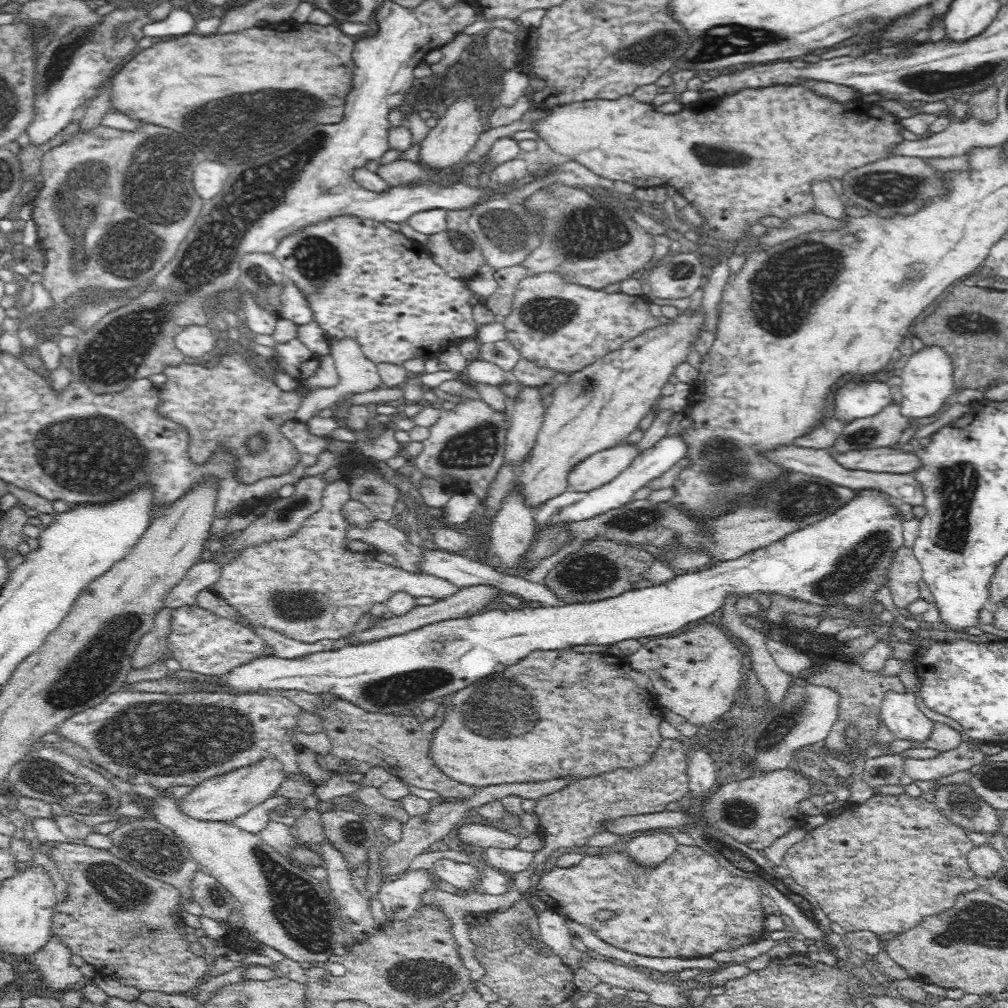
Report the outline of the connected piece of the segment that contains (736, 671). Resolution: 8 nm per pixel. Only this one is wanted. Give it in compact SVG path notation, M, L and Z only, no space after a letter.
M702 623L680 633L678 636L654 638L642 643L634 654L626 655L625 660L632 669L643 672L650 680L655 690L658 703L669 708L674 714L682 716L686 722L696 727L710 725L715 718L727 712L734 702L737 688L741 684L743 659L748 654L743 652L732 638L726 634L720 625Z

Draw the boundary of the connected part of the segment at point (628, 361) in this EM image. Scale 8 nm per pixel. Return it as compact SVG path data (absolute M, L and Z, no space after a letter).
M702 308L678 309L678 314L670 317L666 324L644 329L582 370L570 373L565 383L553 385L534 449L522 467L502 466L489 489L487 508L481 514L483 520L479 525L488 524L500 508L500 501L516 484L523 488L526 503L534 508L568 490L566 476L574 464L596 452L623 444L661 397L662 386L670 380L678 364L693 356L691 349L706 330L706 322L708 318Z

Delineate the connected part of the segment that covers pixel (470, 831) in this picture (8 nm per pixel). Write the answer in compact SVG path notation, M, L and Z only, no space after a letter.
M470 824L464 825L458 829L459 840L473 848L479 846L482 850L485 848L518 848L520 838L510 834L507 830L497 829L488 825Z

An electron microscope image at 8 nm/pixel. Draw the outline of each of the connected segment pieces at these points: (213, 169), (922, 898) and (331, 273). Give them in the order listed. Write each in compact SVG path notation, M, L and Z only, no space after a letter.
M204 159L195 165L192 185L204 200L214 200L228 178L230 168L216 161Z
M906 792L900 795L872 795L866 802L860 803L859 806L854 806L852 810L846 810L838 814L834 819L828 819L824 824L812 829L810 831L810 846L820 854L820 858L808 858L808 834L805 838L798 841L796 844L787 848L786 854L783 856L783 866L790 870L790 877L796 884L804 888L820 906L820 910L828 920L832 923L836 922L844 932L855 932L857 930L869 930L874 932L877 936L896 933L898 935L906 933L908 929L920 925L926 916L932 916L948 909L951 909L958 896L966 894L970 891L976 891L981 887L982 883L975 879L975 876L969 871L967 865L967 855L972 848L975 847L974 843L970 841L963 828L952 824L940 812L936 812L938 807L930 801L922 797L912 797Z
M338 216L338 218L328 220L328 222L312 224L310 227L302 228L300 232L296 232L294 235L286 236L286 239L282 240L272 256L283 266L283 275L286 280L301 292L303 299L307 302L307 307L311 310L313 321L323 331L323 336L325 336L327 342L338 342L338 340L351 338L351 340L358 343L361 353L376 365L393 364L394 366L402 366L406 360L412 360L412 358L424 358L425 355L432 357L457 340L473 338L477 331L478 324L474 320L473 307L470 304L473 292L464 285L464 281L451 277L446 269L436 264L429 256L427 248L421 243L410 241L402 232L393 231L374 220Z

